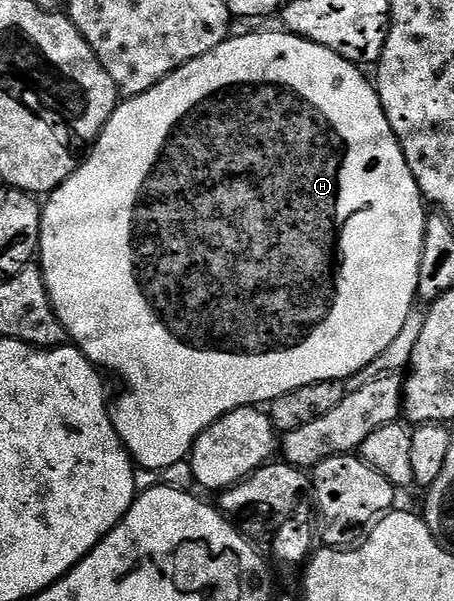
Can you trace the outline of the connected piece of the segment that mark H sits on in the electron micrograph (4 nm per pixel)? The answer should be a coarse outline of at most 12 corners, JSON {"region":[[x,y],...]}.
{"region":[[228,37],[46,199],[136,467],[365,369],[429,210],[360,67]]}

